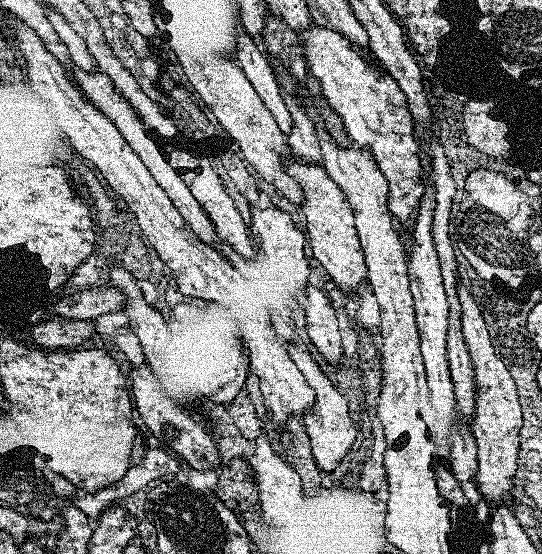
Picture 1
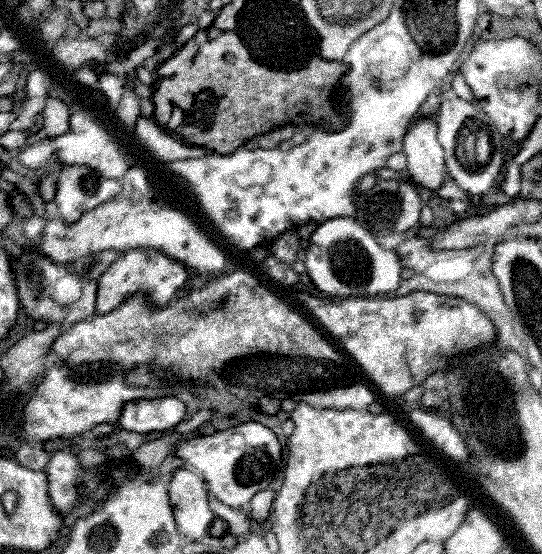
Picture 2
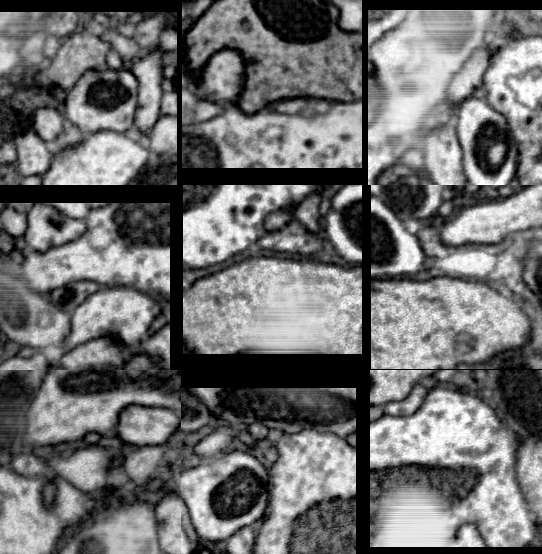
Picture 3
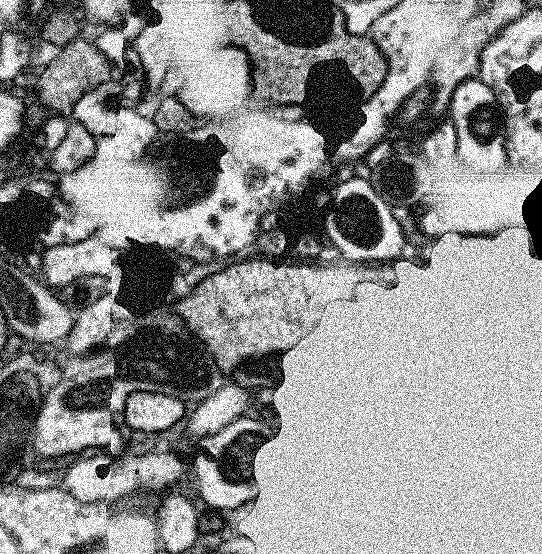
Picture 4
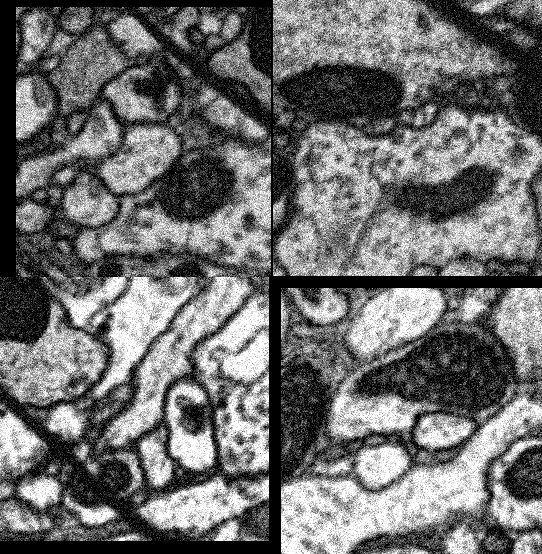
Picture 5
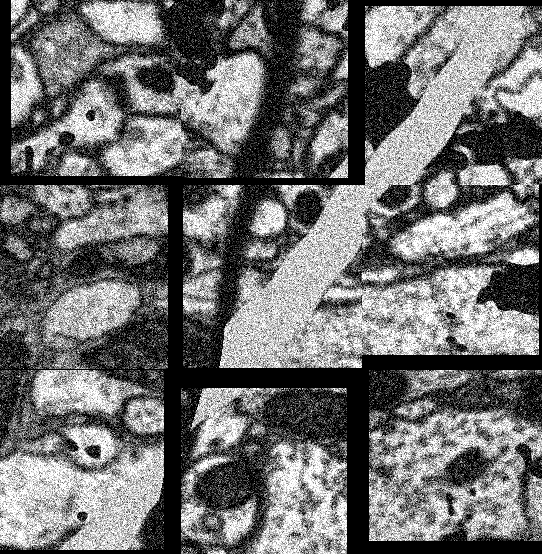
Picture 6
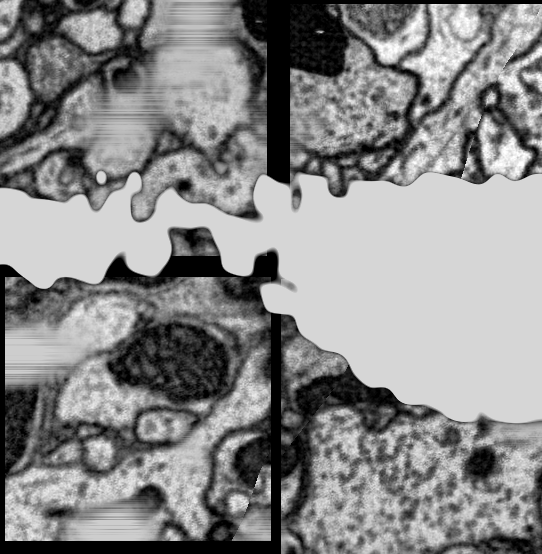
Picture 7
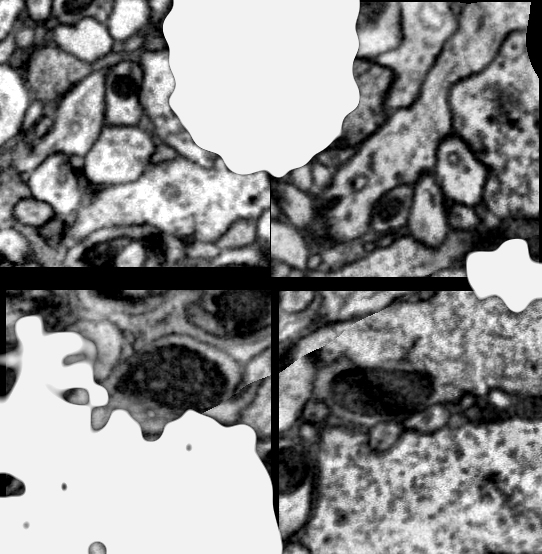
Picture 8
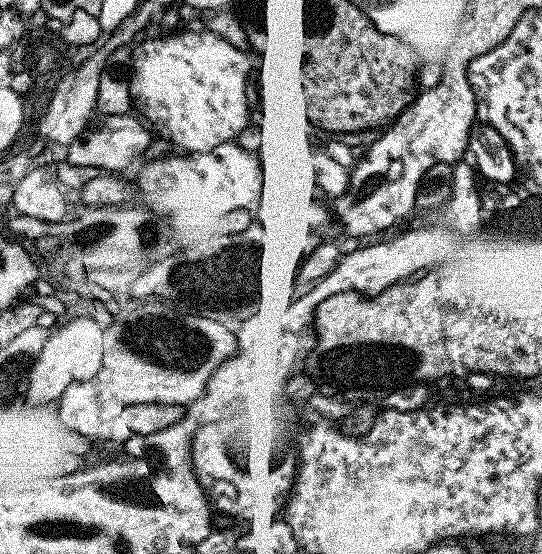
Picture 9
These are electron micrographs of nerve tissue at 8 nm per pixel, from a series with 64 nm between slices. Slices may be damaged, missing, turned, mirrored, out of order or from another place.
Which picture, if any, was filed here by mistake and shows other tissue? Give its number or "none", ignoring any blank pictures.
1

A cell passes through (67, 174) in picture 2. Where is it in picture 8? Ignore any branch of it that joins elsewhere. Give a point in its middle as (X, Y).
(54, 181)

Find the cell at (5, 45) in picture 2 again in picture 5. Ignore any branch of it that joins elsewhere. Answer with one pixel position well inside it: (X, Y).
(38, 25)

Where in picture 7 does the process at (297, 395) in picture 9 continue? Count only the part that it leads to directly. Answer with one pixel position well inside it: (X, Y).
(291, 421)

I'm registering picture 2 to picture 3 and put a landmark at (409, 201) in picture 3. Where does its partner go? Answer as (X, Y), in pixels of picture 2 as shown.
(383, 218)

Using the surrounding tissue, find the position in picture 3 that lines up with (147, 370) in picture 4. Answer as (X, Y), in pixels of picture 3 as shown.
(146, 384)

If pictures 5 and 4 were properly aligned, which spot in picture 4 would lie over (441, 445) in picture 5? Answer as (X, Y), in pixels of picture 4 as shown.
(155, 426)

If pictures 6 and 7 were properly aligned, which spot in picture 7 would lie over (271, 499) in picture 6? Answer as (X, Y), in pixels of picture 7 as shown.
(311, 469)

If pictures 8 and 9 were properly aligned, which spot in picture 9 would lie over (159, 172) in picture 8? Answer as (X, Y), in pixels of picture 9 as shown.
(154, 161)

